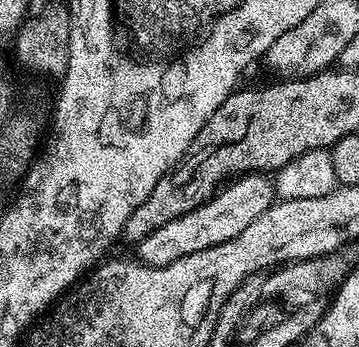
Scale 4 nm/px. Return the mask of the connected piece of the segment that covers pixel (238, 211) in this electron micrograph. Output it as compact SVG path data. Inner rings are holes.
M249 174L235 177L223 185L213 196L199 204L194 210L182 214L182 218L174 218L174 222L166 222L159 230L154 230L138 245L138 259L141 264L150 266L170 266L170 262L178 262L178 258L186 258L186 254L198 254L198 250L210 250L210 246L218 246L222 242L230 242L230 238L238 238L262 210L274 203L274 184L267 175Z

